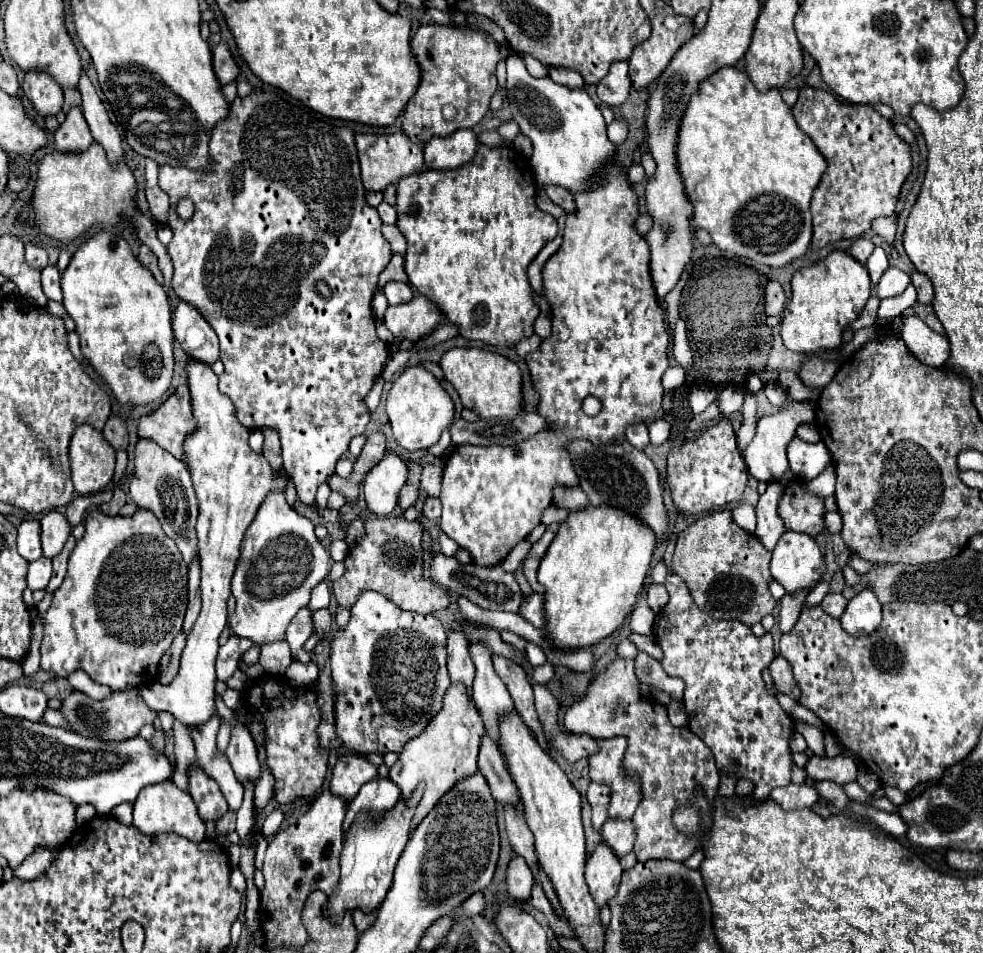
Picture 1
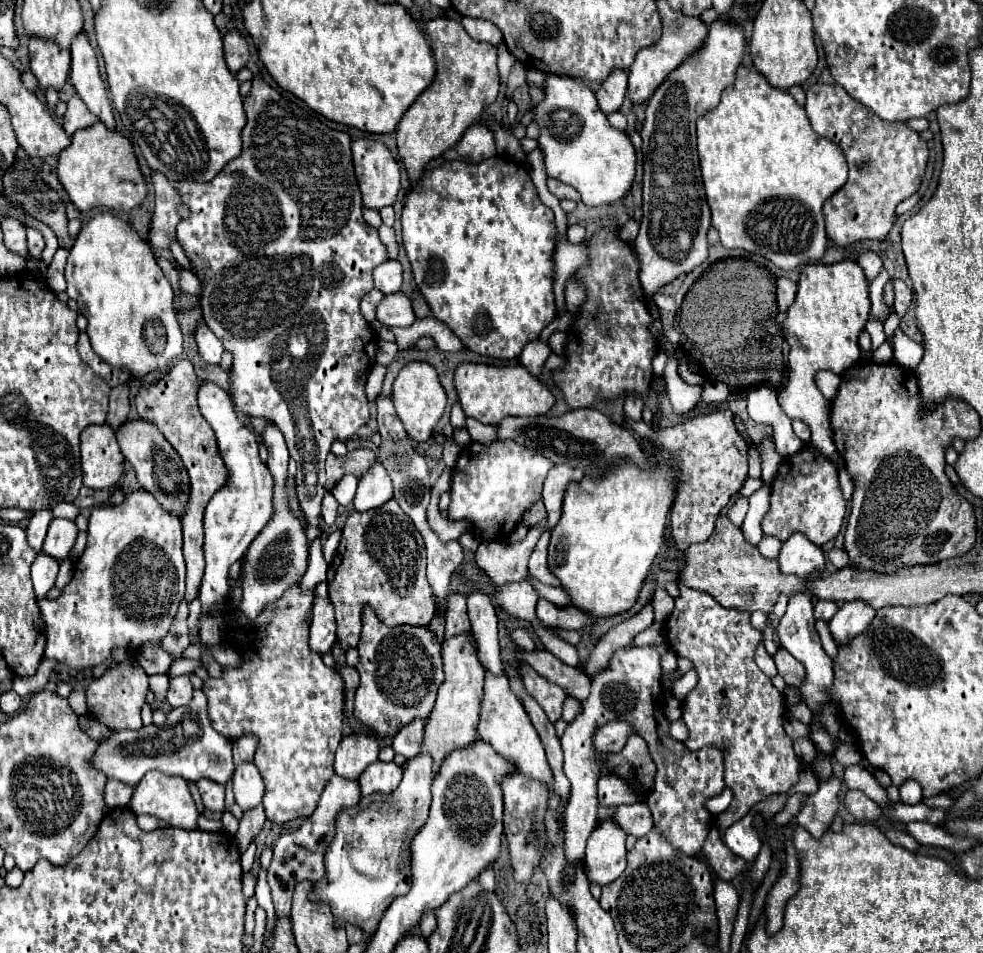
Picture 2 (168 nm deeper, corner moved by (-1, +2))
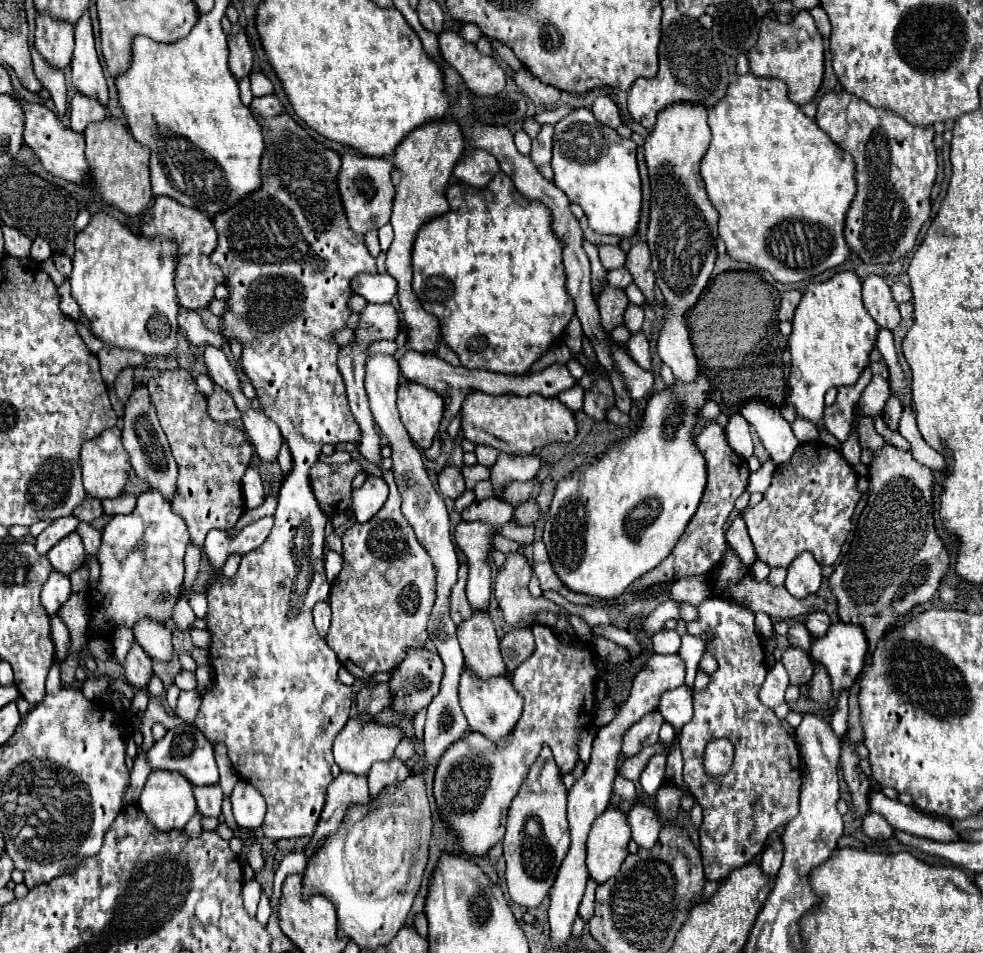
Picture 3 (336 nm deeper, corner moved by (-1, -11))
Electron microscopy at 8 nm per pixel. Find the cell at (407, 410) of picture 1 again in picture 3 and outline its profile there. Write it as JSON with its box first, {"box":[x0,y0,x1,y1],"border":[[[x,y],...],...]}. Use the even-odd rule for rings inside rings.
{"box":[398,382,444,448],"border":[[[408,382],[398,388],[398,412],[412,442],[430,448],[444,412],[442,398],[418,382]]]}

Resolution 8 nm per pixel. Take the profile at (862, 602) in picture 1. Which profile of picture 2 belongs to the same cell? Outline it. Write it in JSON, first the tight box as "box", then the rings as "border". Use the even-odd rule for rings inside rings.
{"box":[828,601,874,645],"border":[[[850,601],[842,603],[838,613],[828,621],[828,631],[834,639],[834,643],[848,645],[856,635],[860,635],[870,621],[874,619],[874,609],[866,605],[864,601]]]}

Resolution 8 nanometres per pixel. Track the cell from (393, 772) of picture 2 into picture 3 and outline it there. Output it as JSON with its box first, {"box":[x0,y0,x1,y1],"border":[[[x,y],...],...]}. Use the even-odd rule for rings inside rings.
{"box":[368,758,410,798],"border":[[[392,758],[388,762],[378,762],[374,768],[368,772],[368,786],[370,786],[370,796],[376,798],[378,792],[390,784],[402,782],[410,774],[410,768],[400,762],[398,758]]]}

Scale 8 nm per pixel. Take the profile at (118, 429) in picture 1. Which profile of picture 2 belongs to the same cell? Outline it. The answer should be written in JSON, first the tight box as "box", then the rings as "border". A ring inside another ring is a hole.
{"box":[106,383,130,429],"border":[[[124,383],[124,385],[114,387],[112,393],[110,393],[110,409],[108,409],[106,423],[112,429],[118,429],[126,421],[128,411],[130,411],[130,389]]]}

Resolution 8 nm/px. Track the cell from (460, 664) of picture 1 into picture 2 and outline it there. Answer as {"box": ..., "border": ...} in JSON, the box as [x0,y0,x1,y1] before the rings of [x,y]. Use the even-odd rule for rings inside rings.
{"box":[446,591,470,639],"border":[[[452,591],[452,595],[448,597],[448,611],[446,611],[446,639],[468,631],[470,631],[470,619],[466,613],[466,595],[460,591]]]}

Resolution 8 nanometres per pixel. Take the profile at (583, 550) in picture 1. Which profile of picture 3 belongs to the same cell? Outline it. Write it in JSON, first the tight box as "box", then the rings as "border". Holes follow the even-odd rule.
{"box":[544,374,710,602],"border":[[[700,374],[692,384],[676,382],[674,390],[654,394],[648,400],[642,428],[634,436],[616,442],[598,462],[558,482],[544,524],[544,544],[554,572],[568,590],[606,602],[616,600],[670,554],[694,516],[706,486],[706,462],[692,440],[692,428],[708,392],[710,382]]]}

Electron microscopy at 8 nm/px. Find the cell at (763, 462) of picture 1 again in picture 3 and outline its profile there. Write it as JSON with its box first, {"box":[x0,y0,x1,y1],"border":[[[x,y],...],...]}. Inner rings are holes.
{"box":[786,272,878,450],"border":[[[838,272],[826,282],[808,284],[792,318],[792,334],[788,348],[792,354],[786,404],[794,408],[796,418],[812,422],[818,430],[818,440],[834,450],[842,450],[824,426],[824,394],[832,386],[850,386],[858,380],[868,364],[868,354],[874,348],[878,324],[862,306],[862,284],[854,272]]]}

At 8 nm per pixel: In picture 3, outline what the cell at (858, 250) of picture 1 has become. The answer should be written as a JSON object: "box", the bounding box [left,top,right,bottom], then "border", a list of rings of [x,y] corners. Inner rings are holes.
{"box":[862,274,902,330],"border":[[[870,274],[868,278],[862,280],[862,300],[868,314],[878,322],[880,328],[894,330],[900,324],[902,318],[898,306],[890,296],[888,284],[880,276]]]}

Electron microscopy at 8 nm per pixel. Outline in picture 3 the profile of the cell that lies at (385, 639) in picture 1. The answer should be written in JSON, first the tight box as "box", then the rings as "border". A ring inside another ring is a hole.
{"box":[388,648,442,718],"border":[[[410,648],[406,652],[406,656],[402,658],[402,662],[398,662],[394,666],[394,670],[390,672],[390,680],[388,680],[388,686],[392,690],[390,708],[394,710],[394,714],[398,718],[400,716],[414,718],[438,694],[440,680],[442,680],[442,660],[440,660],[440,656],[436,652],[426,650],[426,648]]]}

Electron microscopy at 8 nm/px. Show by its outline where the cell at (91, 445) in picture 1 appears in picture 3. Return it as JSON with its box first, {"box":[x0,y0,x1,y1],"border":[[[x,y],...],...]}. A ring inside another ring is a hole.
{"box":[80,428,130,500],"border":[[[110,428],[102,436],[84,442],[82,452],[80,452],[80,462],[82,462],[84,488],[86,488],[88,496],[106,500],[106,498],[116,498],[122,494],[124,484],[128,482],[128,474],[130,474],[130,458],[126,454],[126,450],[122,448],[118,428]]]}

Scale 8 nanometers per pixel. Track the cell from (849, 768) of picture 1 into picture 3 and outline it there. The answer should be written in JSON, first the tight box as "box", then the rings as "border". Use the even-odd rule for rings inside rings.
{"box":[868,790,958,842],"border":[[[870,790],[868,804],[870,804],[870,810],[882,814],[894,830],[914,834],[920,838],[930,838],[936,842],[958,840],[958,834],[952,830],[952,826],[946,820],[928,816],[928,814],[924,814],[912,806],[906,806],[898,800],[890,800],[882,792]]]}

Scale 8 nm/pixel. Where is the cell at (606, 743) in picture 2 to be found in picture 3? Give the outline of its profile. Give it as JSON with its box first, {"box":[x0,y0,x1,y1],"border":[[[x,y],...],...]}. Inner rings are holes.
{"box":[622,712,664,758],"border":[[[654,712],[644,716],[638,724],[632,724],[622,738],[622,758],[636,756],[642,748],[656,744],[662,722],[664,718],[658,712]]]}

